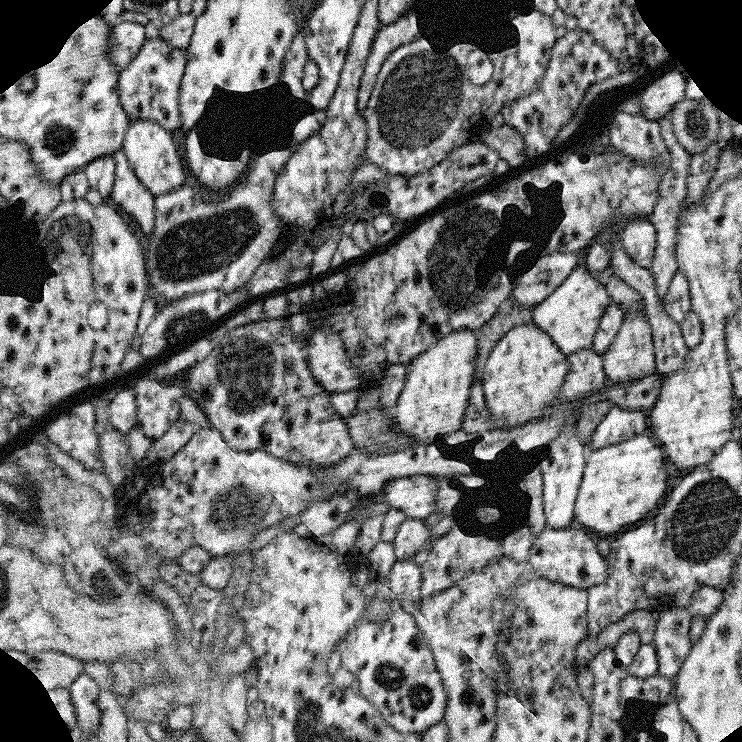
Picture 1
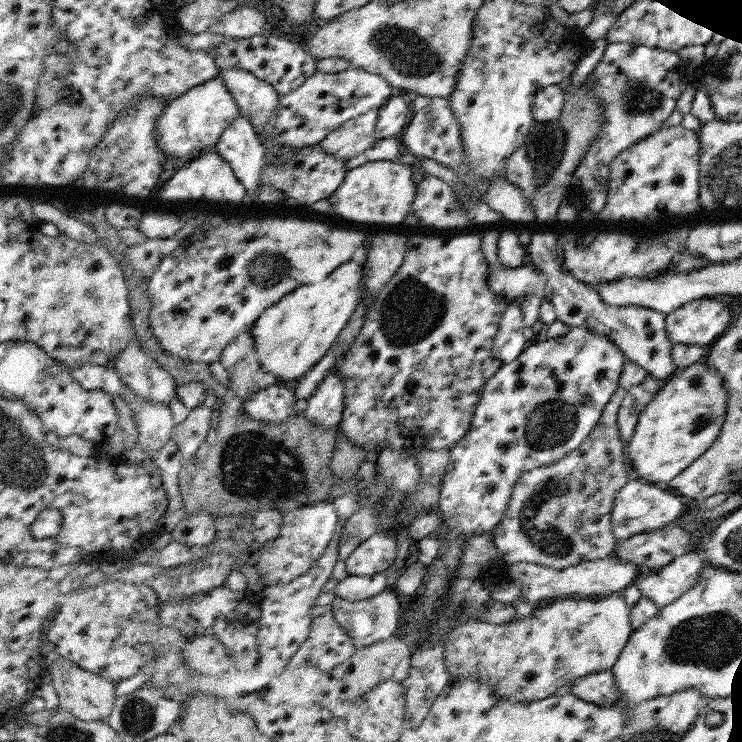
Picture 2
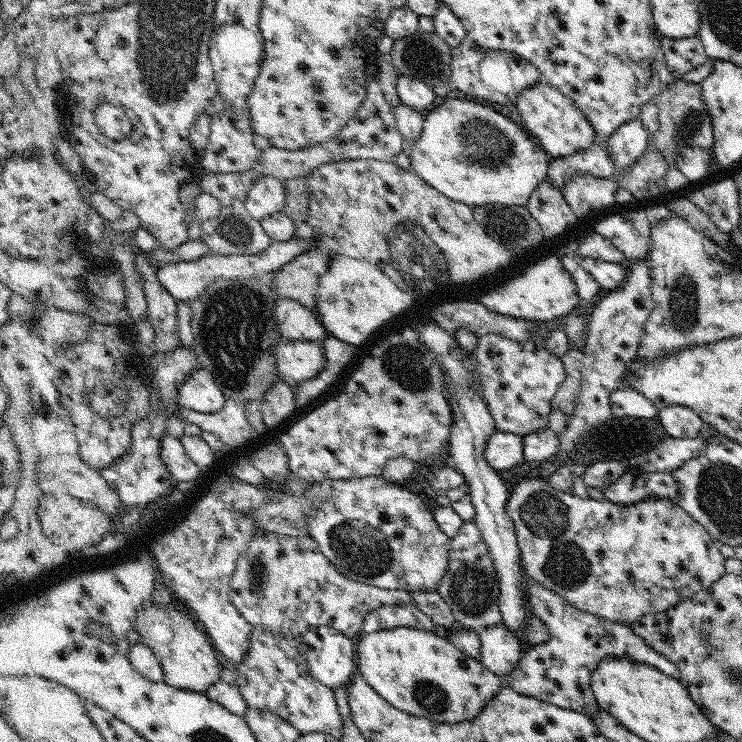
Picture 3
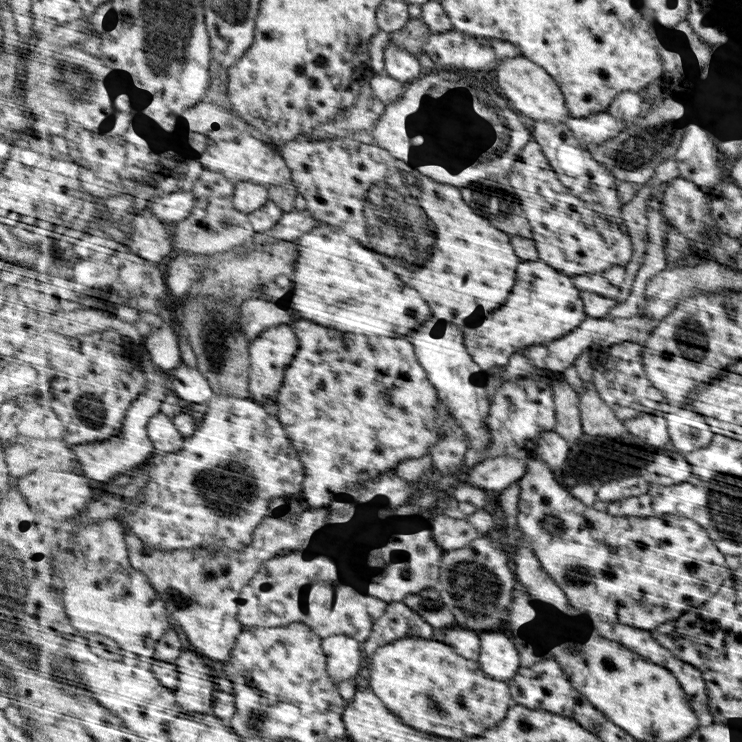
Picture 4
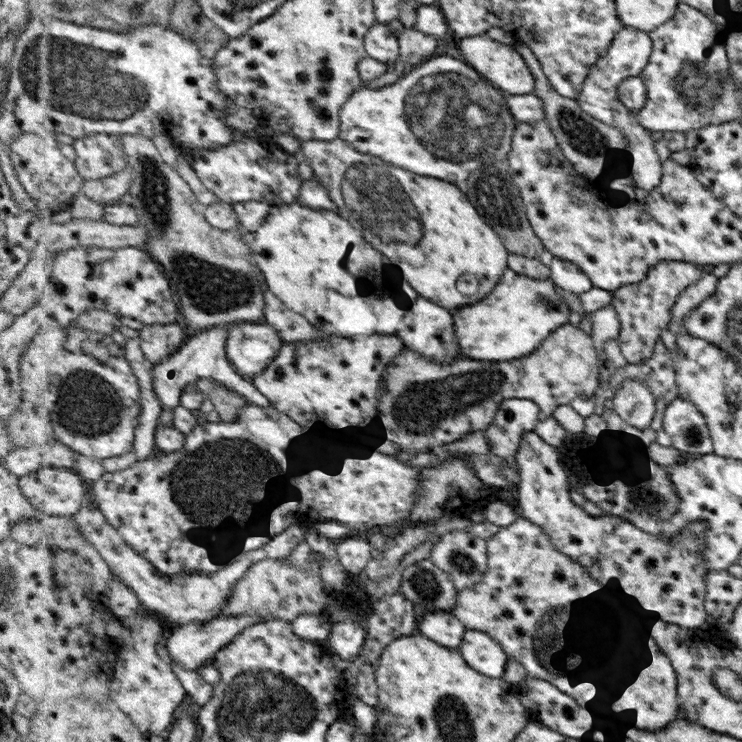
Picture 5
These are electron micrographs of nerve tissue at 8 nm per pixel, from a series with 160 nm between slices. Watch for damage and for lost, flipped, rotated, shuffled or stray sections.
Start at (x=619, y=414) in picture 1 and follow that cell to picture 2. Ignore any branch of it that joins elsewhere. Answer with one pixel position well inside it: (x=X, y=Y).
(x=240, y=142)

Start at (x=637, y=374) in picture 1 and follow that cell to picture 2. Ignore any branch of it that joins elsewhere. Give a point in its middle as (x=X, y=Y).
(x=353, y=136)

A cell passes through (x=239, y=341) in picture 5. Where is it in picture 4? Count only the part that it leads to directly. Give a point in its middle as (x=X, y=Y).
(x=273, y=353)

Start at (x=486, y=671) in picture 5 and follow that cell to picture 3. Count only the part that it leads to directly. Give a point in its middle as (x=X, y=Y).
(x=503, y=652)

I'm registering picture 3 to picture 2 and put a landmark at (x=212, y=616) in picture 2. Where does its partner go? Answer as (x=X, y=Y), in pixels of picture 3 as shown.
(x=88, y=322)

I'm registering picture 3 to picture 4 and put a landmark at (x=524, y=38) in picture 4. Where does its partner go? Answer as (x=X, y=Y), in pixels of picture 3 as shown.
(x=533, y=53)

